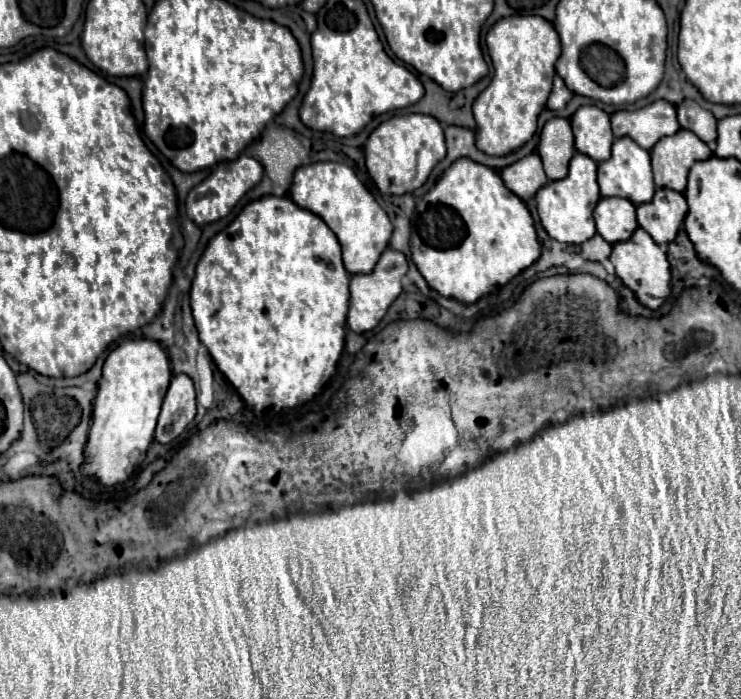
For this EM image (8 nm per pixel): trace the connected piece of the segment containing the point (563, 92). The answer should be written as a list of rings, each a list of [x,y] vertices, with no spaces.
[[[556,76],[554,78],[554,88],[552,88],[552,94],[548,98],[546,108],[548,110],[562,110],[568,104],[570,98],[572,98],[572,92],[564,86],[564,80],[560,76]]]

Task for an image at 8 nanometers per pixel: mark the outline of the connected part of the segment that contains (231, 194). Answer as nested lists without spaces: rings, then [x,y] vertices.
[[[240,154],[236,160],[224,160],[222,164],[216,164],[214,172],[202,180],[198,186],[194,186],[186,198],[186,214],[188,218],[198,224],[198,226],[204,226],[204,224],[210,224],[210,222],[216,222],[224,216],[228,216],[228,212],[236,206],[236,202],[248,192],[252,190],[264,176],[264,168],[258,160],[246,156],[246,154]]]

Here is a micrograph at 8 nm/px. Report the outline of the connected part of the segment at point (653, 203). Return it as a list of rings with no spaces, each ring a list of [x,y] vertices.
[[[658,188],[654,198],[646,204],[640,204],[636,210],[638,224],[660,246],[668,246],[676,238],[686,212],[686,198],[668,188]]]

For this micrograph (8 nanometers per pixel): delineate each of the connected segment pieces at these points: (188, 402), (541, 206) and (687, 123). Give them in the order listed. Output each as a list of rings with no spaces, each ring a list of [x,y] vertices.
[[[176,374],[172,376],[170,388],[164,398],[154,440],[162,444],[172,442],[184,432],[184,428],[194,420],[194,416],[196,416],[194,384],[188,376]]]
[[[574,154],[574,158],[570,160],[568,176],[556,182],[548,182],[538,190],[536,194],[538,214],[550,238],[564,244],[582,244],[596,234],[596,224],[592,218],[592,212],[600,200],[596,170],[598,170],[598,164],[592,158],[584,154]]]
[[[684,100],[676,106],[676,110],[678,122],[684,130],[694,132],[700,140],[704,140],[710,146],[716,142],[716,118],[712,116],[712,112],[704,110],[694,100]]]

